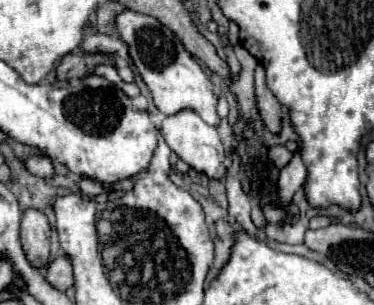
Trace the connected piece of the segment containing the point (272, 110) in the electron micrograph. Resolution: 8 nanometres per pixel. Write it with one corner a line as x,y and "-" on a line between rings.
262,64
256,66
256,106
258,106
258,112
260,112
266,128
270,132
278,132
280,120
282,120
282,106
266,86
266,76
264,76

